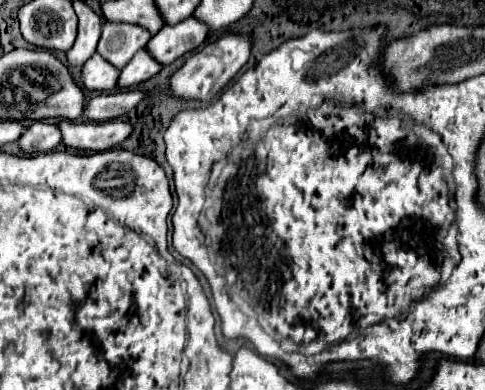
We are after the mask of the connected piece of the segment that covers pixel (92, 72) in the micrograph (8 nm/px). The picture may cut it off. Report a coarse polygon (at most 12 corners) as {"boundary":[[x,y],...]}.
{"boundary":[[95,54],[85,62],[85,90],[115,90],[119,68]]}

